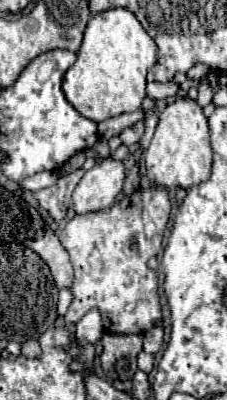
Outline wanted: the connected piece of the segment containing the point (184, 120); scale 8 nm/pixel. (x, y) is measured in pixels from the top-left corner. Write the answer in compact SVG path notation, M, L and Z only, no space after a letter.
M177 98L159 114L159 124L149 148L143 152L147 176L153 184L175 190L191 188L205 182L211 176L211 142L209 142L209 124L203 116L201 106L191 98Z

